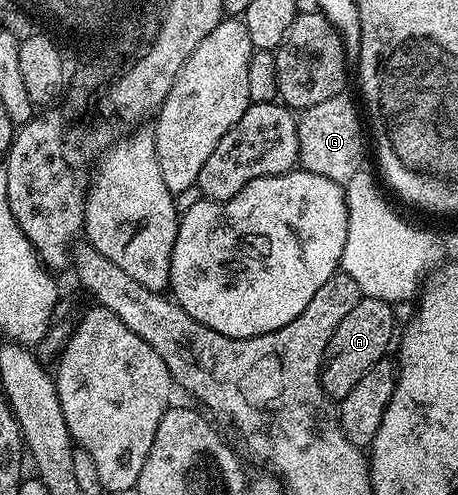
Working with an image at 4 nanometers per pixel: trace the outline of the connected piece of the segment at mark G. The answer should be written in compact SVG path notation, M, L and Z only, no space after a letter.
M343 92L328 100L320 100L320 104L312 104L297 115L298 161L301 169L316 172L316 176L328 176L328 180L343 184L364 166L362 162L364 122L360 117L359 107L358 110L354 107L354 102L348 95L349 93Z

